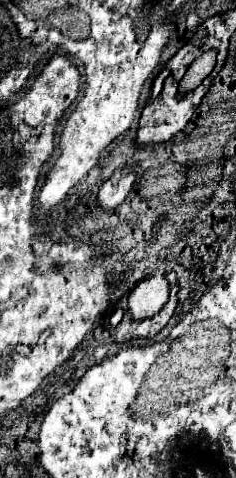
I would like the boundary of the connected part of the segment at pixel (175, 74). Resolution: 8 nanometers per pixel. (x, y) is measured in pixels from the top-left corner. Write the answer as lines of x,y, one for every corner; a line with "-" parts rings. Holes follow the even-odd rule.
191,43
191,45
187,45
185,53
179,53
179,55
175,55
175,57
171,57
171,59
167,61
165,67
169,69
169,77
163,81
163,87
161,87
161,91
159,91
159,97
153,99
153,103
147,103
145,109
141,111
139,131
137,131
137,137
135,137
135,145
137,145
137,147
141,147
141,145
151,145
151,143
165,143
165,141
169,141
175,133
179,133
179,131
189,123
191,115
195,113
197,105
201,103
203,95
207,93
207,89
209,89
213,77
207,77
197,89
193,89
193,91
187,93
185,97
177,97
177,83
179,83
179,79
183,77
181,71
185,71
185,65
193,63
193,59
199,57
201,51
203,51
203,49
197,51
195,45
-
179,65
181,65
181,67
179,67

